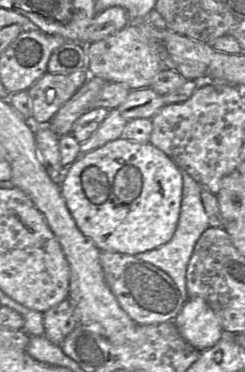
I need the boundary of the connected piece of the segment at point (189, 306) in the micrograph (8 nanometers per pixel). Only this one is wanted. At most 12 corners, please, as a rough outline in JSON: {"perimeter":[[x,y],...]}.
{"perimeter":[[201,297],[189,298],[174,324],[200,352],[225,334]]}

